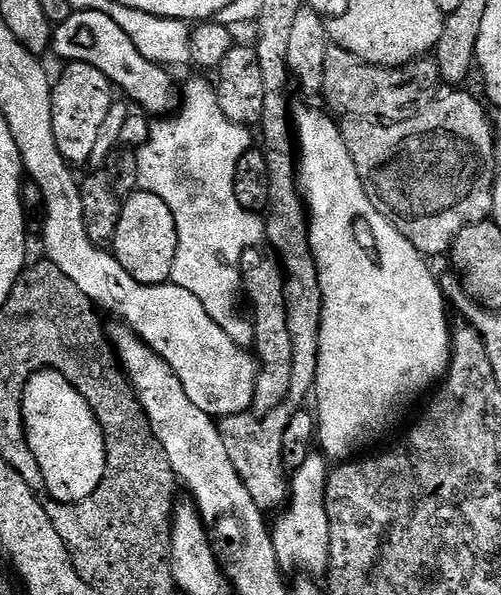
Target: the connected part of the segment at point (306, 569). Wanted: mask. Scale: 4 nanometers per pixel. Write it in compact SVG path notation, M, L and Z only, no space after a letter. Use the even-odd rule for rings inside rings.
M313 453L305 460L305 465L290 476L289 502L282 512L279 528L273 531L280 568L292 567L299 571L295 573L306 573L311 577L326 576L329 565L329 513L325 513L328 474L328 460L322 454Z

